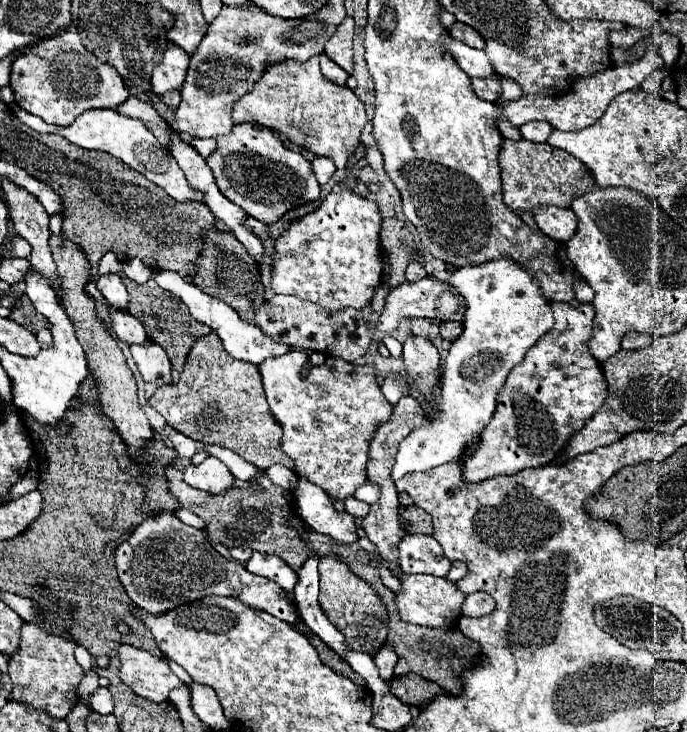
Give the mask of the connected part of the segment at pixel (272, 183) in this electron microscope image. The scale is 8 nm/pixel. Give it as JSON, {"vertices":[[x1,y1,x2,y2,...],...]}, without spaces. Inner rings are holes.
{"vertices":[[251,124,235,126,229,136,217,140,217,152,207,160,221,192,239,204,249,216,271,224,287,210,319,198,321,186,311,170,311,162,303,154,291,152,269,128,253,128]]}

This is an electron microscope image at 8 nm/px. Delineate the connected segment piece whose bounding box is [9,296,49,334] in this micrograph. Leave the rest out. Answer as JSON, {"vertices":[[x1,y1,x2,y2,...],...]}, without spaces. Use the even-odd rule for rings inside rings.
{"vertices":[[21,296,19,304,11,310,9,318,15,320,17,324,21,324,23,328,27,328,27,330,33,332,33,334,37,334,41,328,49,328,47,318,41,316,41,314,33,308,33,304,31,304,31,300,29,300,27,296]]}

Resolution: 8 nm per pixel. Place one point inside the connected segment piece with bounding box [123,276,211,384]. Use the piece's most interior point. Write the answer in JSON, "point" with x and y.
{"point":[166,320]}

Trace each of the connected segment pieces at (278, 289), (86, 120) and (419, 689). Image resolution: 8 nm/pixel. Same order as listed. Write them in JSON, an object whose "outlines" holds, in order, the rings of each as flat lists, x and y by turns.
{"outlines":[[[337,182,315,212,295,218,275,240,271,264,273,292,297,296,329,312,369,306,383,284,381,224,377,202]],[[15,106,13,108,15,116,25,124,29,126,31,130,37,130,37,132,49,132,49,134,59,134,63,138,67,138,69,142,81,146,81,148,87,148,87,150,103,150,103,152,109,152,111,156,115,156,117,160,125,162,129,168,141,172,147,180,151,180,153,184,161,186,171,198,175,200,199,200,203,202,203,196,199,196,197,192,193,192,193,188,189,188,187,180,185,180,185,174,181,172,179,164,175,162,175,158,171,156,171,152,161,146,157,142,157,138,139,122,139,120,133,120,133,118,125,118,121,114,117,114,115,110,89,110,89,112,83,112,75,118,75,122,71,126,53,126,53,124,47,124,43,122,41,118,37,116,31,116,29,112,25,112,23,108]],[[415,674,393,676,389,680,389,688,403,704,413,704,413,706,427,704,437,694,447,694,441,686,429,680,423,680,421,676,415,676]]]}

